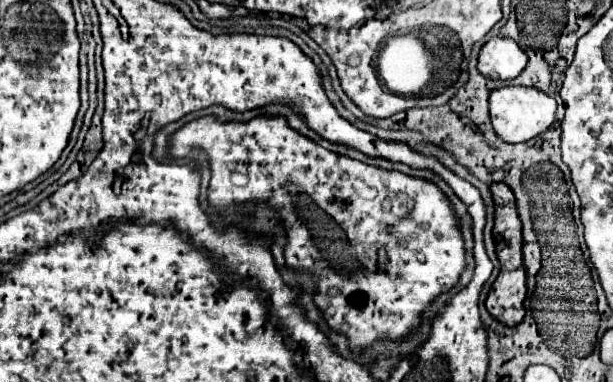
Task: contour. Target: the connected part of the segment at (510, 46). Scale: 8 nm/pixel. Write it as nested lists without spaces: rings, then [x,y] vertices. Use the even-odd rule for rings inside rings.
[[[509,37],[489,39],[479,53],[479,73],[489,79],[513,79],[527,67],[525,51]]]

